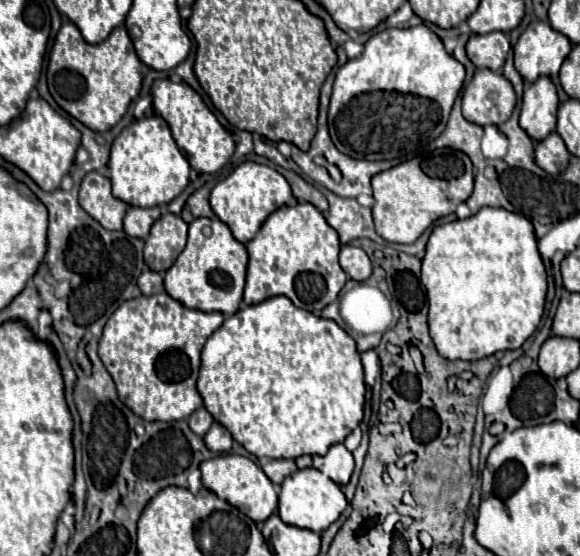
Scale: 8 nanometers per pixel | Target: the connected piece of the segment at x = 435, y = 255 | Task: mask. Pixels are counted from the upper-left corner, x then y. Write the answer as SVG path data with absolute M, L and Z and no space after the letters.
M484 207L468 219L434 227L420 282L426 287L430 335L438 353L466 361L522 347L542 319L548 289L532 223L500 207Z

